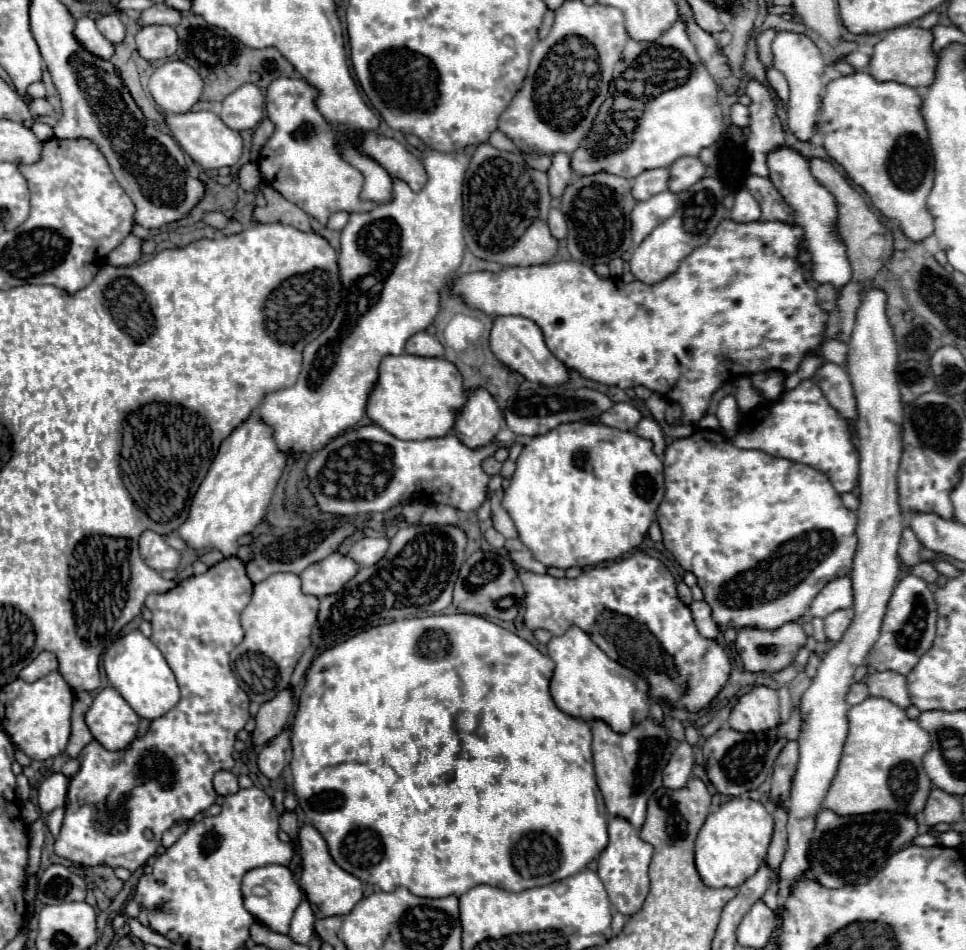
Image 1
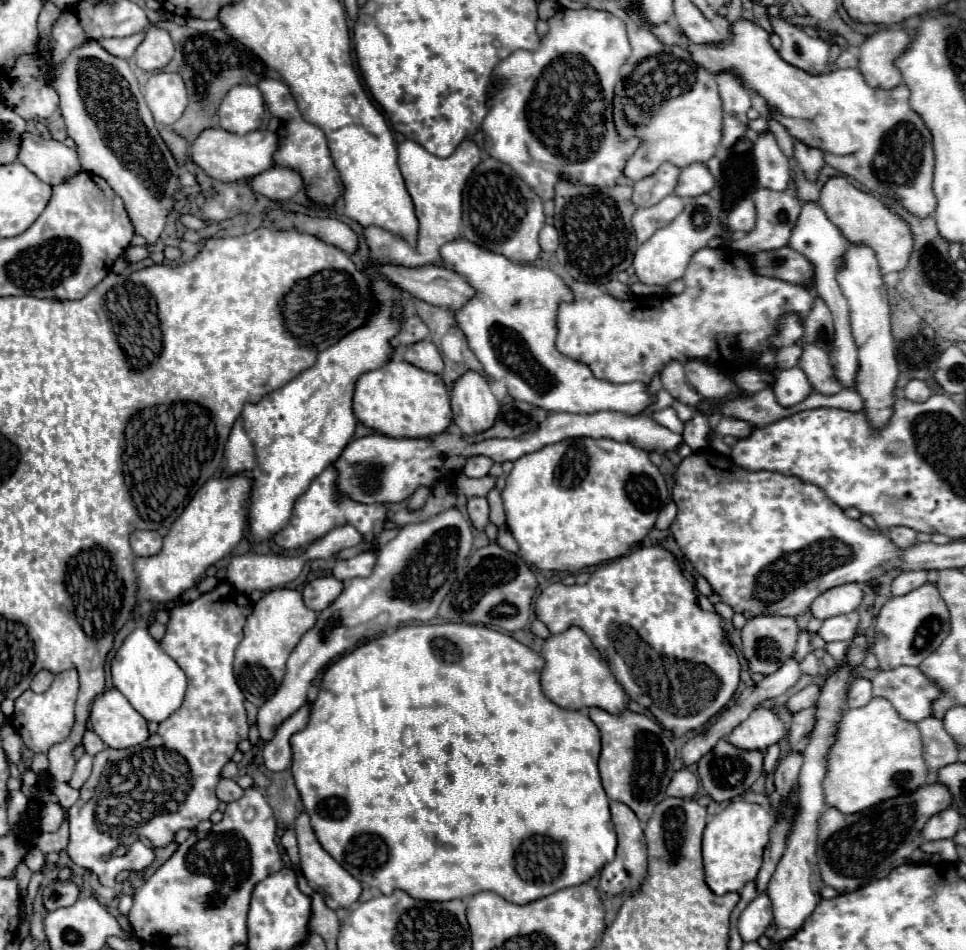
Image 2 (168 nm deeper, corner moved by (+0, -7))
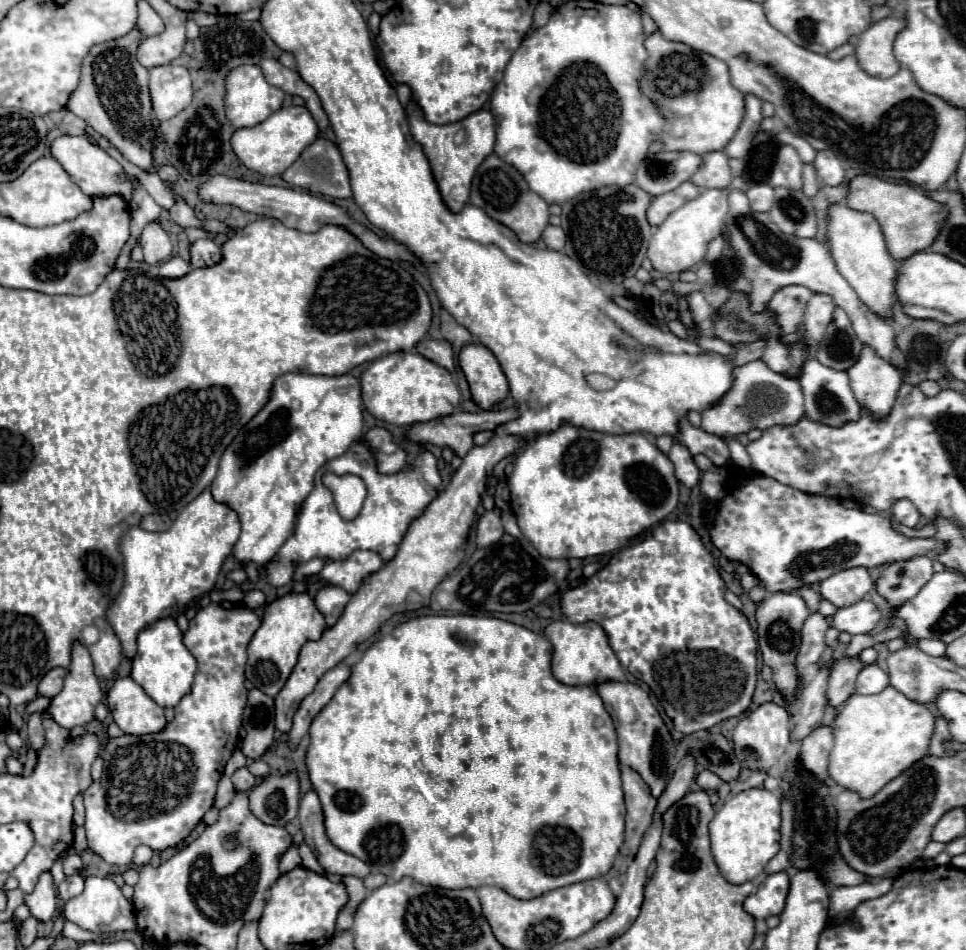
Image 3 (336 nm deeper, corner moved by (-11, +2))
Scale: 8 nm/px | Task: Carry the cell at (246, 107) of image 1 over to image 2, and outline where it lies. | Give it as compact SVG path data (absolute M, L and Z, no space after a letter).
M236 85L220 103L220 127L230 133L250 133L260 129L264 117L264 99L254 85Z

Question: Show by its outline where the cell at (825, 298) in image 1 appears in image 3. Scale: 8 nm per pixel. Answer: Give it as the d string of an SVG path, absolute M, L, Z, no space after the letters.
M835 308L827 336L829 338L823 338L823 344L813 350L813 356L821 364L835 370L847 370L849 366L853 366L861 350L861 340L855 336L851 320L841 308Z

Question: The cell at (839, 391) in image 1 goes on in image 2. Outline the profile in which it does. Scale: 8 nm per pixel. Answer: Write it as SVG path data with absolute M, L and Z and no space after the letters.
M806 343L802 347L802 357L798 361L798 367L808 375L808 379L812 381L818 393L832 395L842 389L836 377L832 377L832 365L830 365L828 353L820 349L816 343Z

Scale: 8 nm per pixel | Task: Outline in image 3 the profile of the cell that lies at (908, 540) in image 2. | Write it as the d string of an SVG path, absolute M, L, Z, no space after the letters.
M897 500L891 508L891 514L899 524L909 526L909 528L917 528L917 524L921 520L921 514L917 512L917 508L909 500Z

